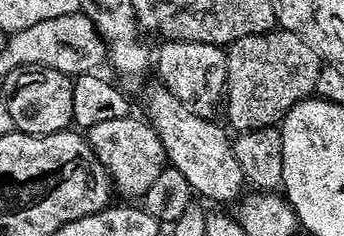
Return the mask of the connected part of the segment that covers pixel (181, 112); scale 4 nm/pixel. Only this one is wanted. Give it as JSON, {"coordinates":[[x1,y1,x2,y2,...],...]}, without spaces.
{"coordinates":[[163,85,155,86,148,91,147,118,162,141,165,160,171,167,178,169,182,177,186,177,197,196,205,195,216,203,239,200,245,190,246,180,242,165,238,165,238,157,234,157,229,132,223,126,220,128,216,121,204,119,182,105,182,101,178,101,178,97,174,97,174,93,170,93]]}

